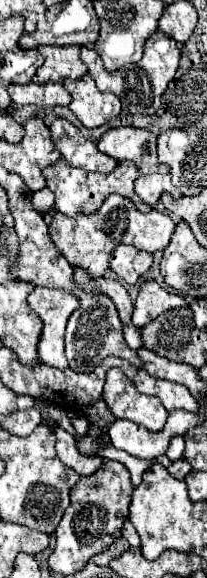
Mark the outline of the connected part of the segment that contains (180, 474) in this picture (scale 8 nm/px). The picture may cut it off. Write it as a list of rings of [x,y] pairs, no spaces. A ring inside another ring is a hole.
[[[179,459],[175,463],[169,465],[169,473],[175,477],[175,479],[185,479],[189,473],[191,473],[191,465],[187,465],[185,459]]]

